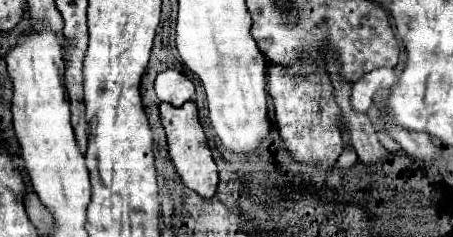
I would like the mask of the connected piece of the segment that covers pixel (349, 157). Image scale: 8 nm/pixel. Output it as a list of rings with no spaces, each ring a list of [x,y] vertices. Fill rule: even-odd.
[[[353,149],[344,150],[338,158],[335,168],[343,171],[355,164],[357,160],[357,154]]]

